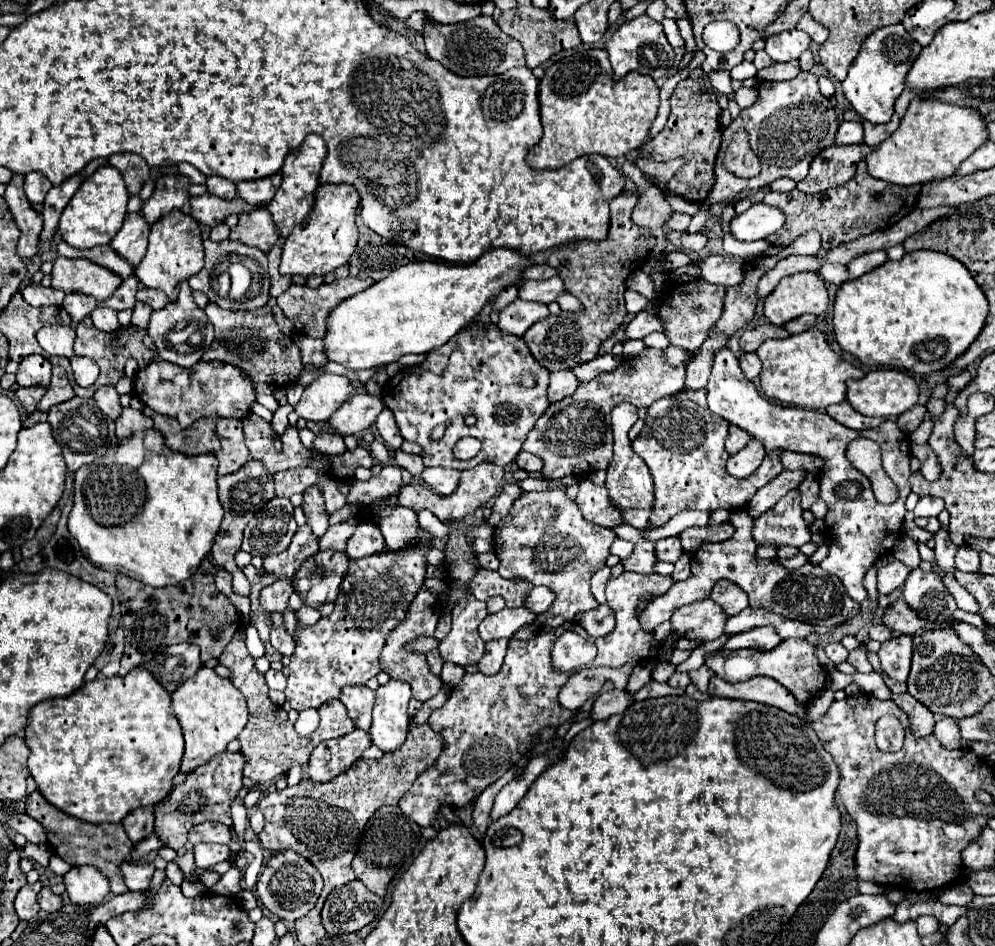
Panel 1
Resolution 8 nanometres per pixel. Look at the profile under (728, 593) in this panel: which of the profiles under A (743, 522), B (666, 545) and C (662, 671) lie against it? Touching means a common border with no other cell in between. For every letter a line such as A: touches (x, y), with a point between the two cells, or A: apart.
A: touches (733, 583)
B: apart
C: apart

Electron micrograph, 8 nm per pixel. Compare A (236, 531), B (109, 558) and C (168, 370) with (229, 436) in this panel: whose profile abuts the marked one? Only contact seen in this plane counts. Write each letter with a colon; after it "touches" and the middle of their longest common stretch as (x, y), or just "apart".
A: touches (237, 470)
B: touches (217, 464)
C: touches (230, 417)

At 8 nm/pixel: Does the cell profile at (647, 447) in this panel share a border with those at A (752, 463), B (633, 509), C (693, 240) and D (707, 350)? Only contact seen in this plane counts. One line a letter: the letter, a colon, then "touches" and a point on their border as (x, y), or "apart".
A: touches (738, 477)
B: touches (651, 477)
C: apart
D: touches (695, 389)

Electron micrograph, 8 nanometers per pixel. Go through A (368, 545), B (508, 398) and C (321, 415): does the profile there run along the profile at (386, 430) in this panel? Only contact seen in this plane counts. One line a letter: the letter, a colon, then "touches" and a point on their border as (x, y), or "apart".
A: apart
B: touches (395, 422)
C: apart

